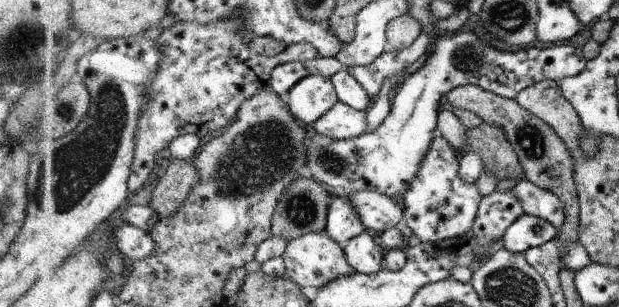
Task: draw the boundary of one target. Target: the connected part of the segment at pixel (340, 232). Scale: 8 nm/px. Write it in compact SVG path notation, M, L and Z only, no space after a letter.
M342 195L333 196L330 206L328 206L325 224L325 231L328 236L344 246L352 238L360 236L364 230L365 228L360 222L350 198Z

